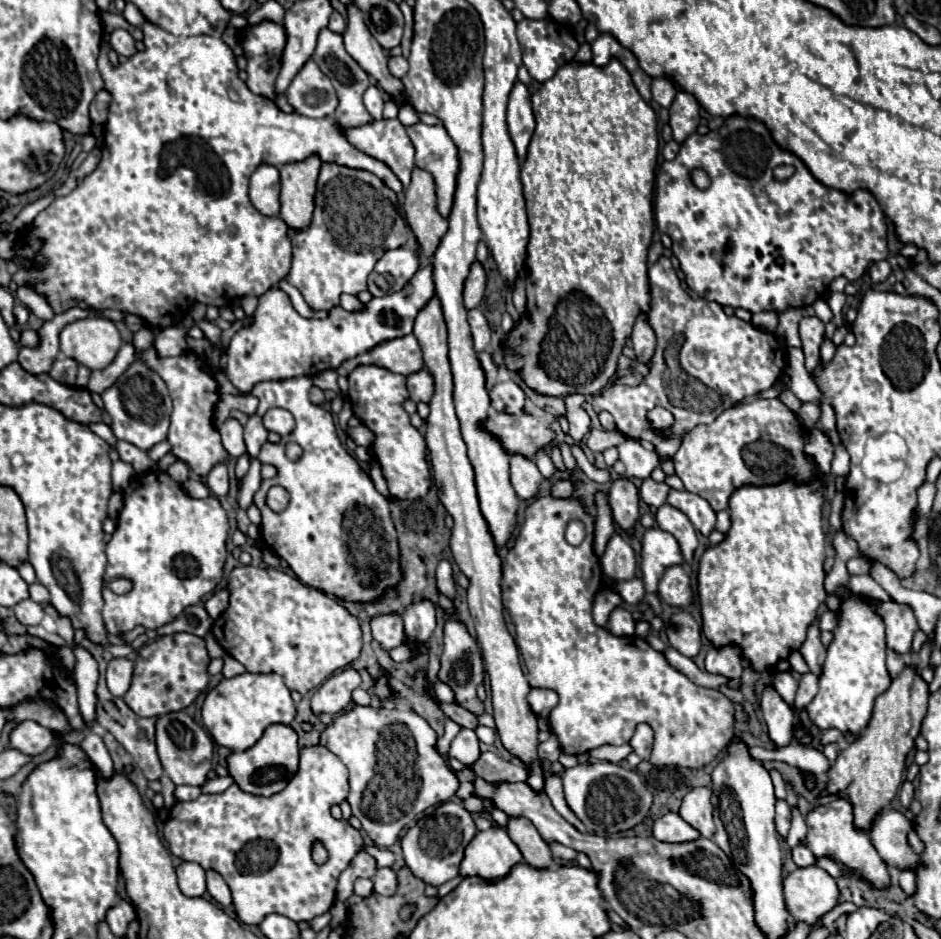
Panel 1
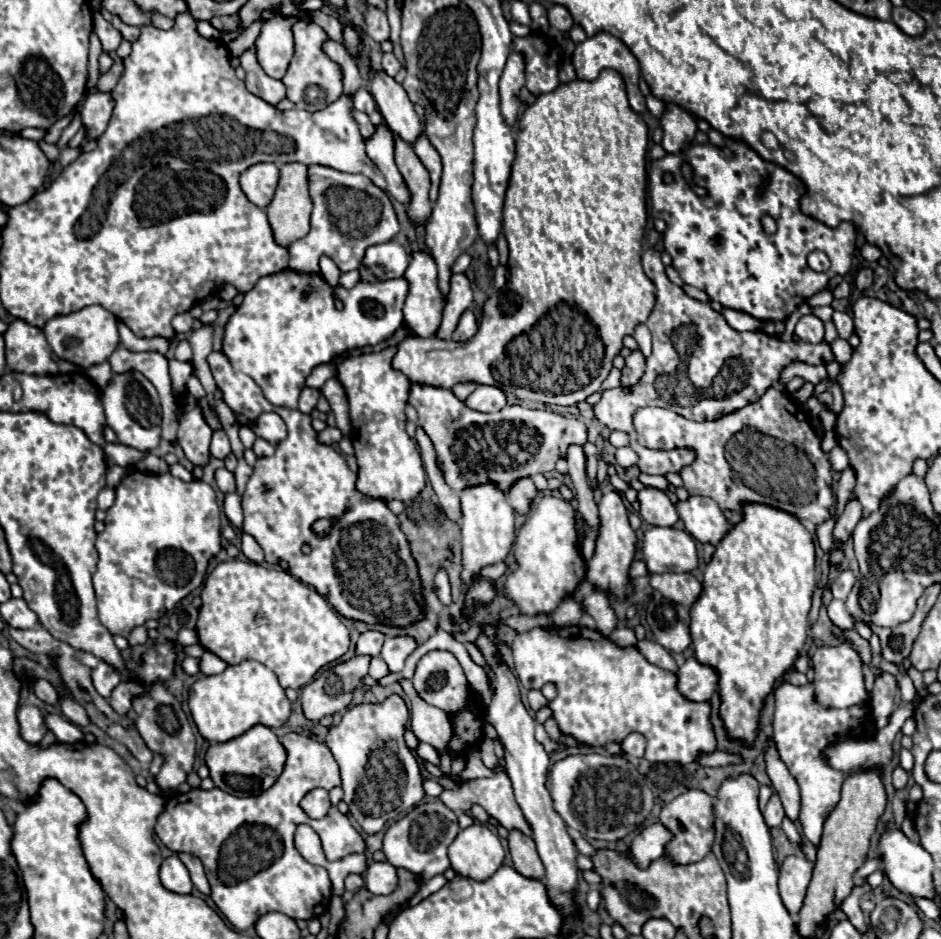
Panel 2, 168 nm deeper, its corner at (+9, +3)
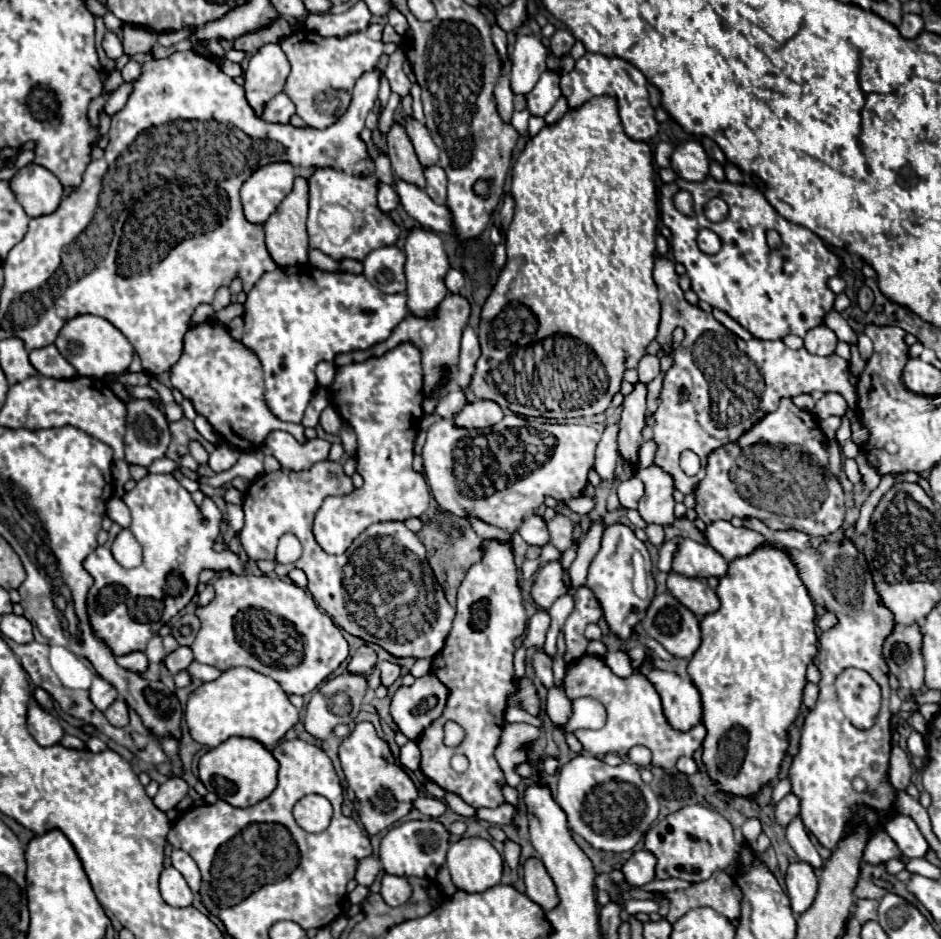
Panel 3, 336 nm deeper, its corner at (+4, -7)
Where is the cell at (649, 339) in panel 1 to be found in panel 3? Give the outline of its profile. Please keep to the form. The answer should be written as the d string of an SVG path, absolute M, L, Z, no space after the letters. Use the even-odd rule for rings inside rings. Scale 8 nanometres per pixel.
M635 382L633 390L625 396L623 400L623 412L619 418L619 452L625 460L631 462L633 470L637 470L635 466L635 458L637 458L637 450L641 440L641 430L645 426L645 414L647 414L647 384L643 382Z

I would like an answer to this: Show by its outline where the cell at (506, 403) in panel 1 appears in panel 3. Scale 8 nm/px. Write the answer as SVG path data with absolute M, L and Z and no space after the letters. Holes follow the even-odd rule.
M473 400L469 402L453 420L455 426L463 428L489 428L503 418L501 406L493 400Z

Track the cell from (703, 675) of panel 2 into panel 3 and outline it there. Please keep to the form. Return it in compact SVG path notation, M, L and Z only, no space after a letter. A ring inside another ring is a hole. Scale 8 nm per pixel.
M639 666L639 672L643 672L657 688L665 716L673 728L689 730L701 722L701 694L689 678L663 670L651 670L647 666Z

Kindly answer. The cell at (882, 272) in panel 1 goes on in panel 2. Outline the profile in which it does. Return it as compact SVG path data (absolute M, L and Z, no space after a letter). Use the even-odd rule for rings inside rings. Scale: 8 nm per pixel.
M862 268L858 272L858 276L856 276L856 288L860 292L864 292L866 288L870 288L870 284L872 284L872 270L870 268Z

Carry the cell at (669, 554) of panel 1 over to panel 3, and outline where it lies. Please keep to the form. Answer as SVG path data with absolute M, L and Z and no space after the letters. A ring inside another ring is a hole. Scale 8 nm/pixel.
M683 538L677 552L673 554L671 572L687 578L721 578L727 572L727 560L711 546Z

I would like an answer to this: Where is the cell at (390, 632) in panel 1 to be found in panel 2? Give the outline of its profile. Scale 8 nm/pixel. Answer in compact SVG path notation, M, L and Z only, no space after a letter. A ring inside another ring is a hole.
M368 630L364 634L360 634L358 642L356 642L356 654L366 654L366 656L378 656L380 654L380 648L384 644L384 636L376 630Z

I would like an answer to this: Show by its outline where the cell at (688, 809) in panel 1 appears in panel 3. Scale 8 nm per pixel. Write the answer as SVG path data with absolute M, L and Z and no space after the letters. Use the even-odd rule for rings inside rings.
M685 806L665 820L657 822L643 840L643 848L657 856L655 874L659 880L679 878L687 882L701 882L711 878L719 868L729 866L735 856L735 840L731 824L717 812L705 806Z

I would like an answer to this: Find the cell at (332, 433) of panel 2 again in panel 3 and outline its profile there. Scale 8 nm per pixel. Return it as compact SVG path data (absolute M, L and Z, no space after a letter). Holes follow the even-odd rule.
M275 430L261 444L263 454L271 454L287 470L305 470L315 462L329 458L331 444L327 440L315 438L307 444L299 444L289 432Z

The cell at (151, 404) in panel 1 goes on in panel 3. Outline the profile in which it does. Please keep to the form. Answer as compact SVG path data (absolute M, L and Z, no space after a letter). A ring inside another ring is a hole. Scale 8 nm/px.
M153 400L127 402L127 428L123 442L125 460L131 464L147 468L153 460L165 456L171 442L169 422Z

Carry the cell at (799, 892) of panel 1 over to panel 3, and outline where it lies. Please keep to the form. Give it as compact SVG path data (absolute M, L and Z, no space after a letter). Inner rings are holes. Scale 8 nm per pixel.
M793 862L785 874L787 896L791 900L791 910L795 914L805 912L815 898L817 892L817 876L807 862Z

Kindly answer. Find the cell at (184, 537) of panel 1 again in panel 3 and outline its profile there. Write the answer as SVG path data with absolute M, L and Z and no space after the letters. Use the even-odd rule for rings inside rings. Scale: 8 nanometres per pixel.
M147 474L143 480L137 482L137 486L129 492L125 492L123 502L131 510L131 534L137 538L137 542L143 548L143 566L139 568L123 568L111 554L111 544L115 536L121 532L121 526L113 524L109 530L109 540L103 546L97 546L93 554L89 554L83 562L85 570L93 576L95 584L89 590L87 596L87 612L91 618L93 628L101 638L107 640L115 656L129 654L135 650L145 650L145 644L151 636L159 632L163 624L167 624L179 610L183 610L193 596L197 594L199 584L199 572L205 568L211 570L241 570L241 562L233 552L215 552L215 538L219 536L221 528L221 512L215 506L211 498L203 500L203 506L197 506L191 500L191 494L171 476L171 474Z

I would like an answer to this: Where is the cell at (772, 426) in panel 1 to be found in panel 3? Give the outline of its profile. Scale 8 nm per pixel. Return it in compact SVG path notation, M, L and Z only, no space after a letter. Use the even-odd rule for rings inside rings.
M783 398L779 408L765 414L757 426L749 428L737 442L729 442L713 454L709 454L707 476L697 484L695 490L695 512L709 524L715 520L737 518L759 518L771 530L801 530L809 536L827 536L843 524L843 488L829 470L829 454L825 448L825 436L817 426L817 418L799 410L789 398Z

